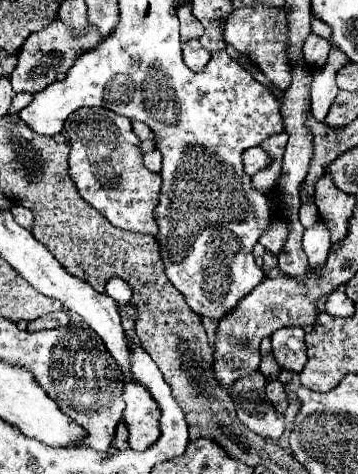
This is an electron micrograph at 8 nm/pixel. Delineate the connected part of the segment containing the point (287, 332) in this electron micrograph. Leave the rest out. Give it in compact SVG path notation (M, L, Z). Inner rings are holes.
M283 328L271 336L271 352L281 368L301 372L305 358L305 330L303 328Z

